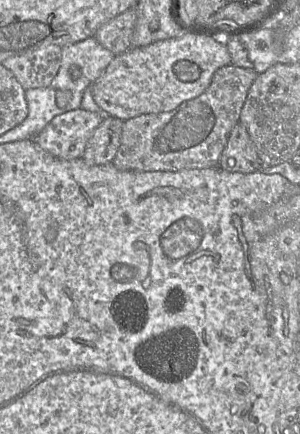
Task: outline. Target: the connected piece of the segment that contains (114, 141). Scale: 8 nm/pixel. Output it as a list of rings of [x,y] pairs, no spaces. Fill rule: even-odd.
[[[105,116],[87,142],[82,159],[88,165],[106,165],[113,161],[120,145],[123,121]]]

